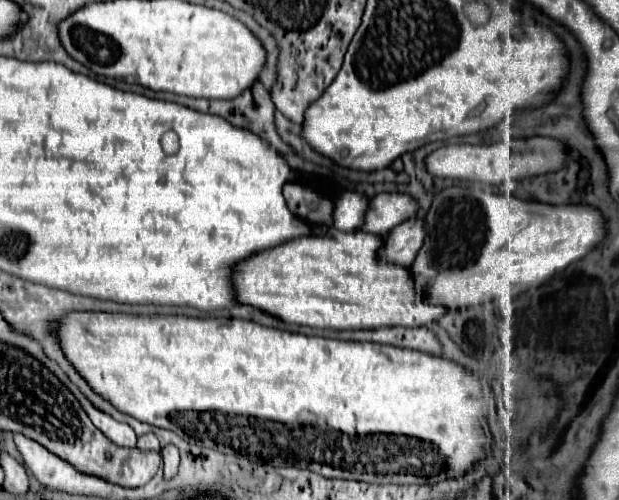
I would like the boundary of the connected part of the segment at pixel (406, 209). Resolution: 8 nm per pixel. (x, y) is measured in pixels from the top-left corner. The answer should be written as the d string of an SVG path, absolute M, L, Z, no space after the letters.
M379 193L369 199L369 207L365 211L363 225L359 227L359 231L385 235L389 229L411 219L415 211L417 203L413 197L401 193Z

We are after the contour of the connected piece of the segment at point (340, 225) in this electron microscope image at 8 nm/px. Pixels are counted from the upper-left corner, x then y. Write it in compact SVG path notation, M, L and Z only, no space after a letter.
M345 191L337 197L337 205L333 211L333 225L339 231L357 231L357 223L361 223L361 211L365 211L367 197Z

